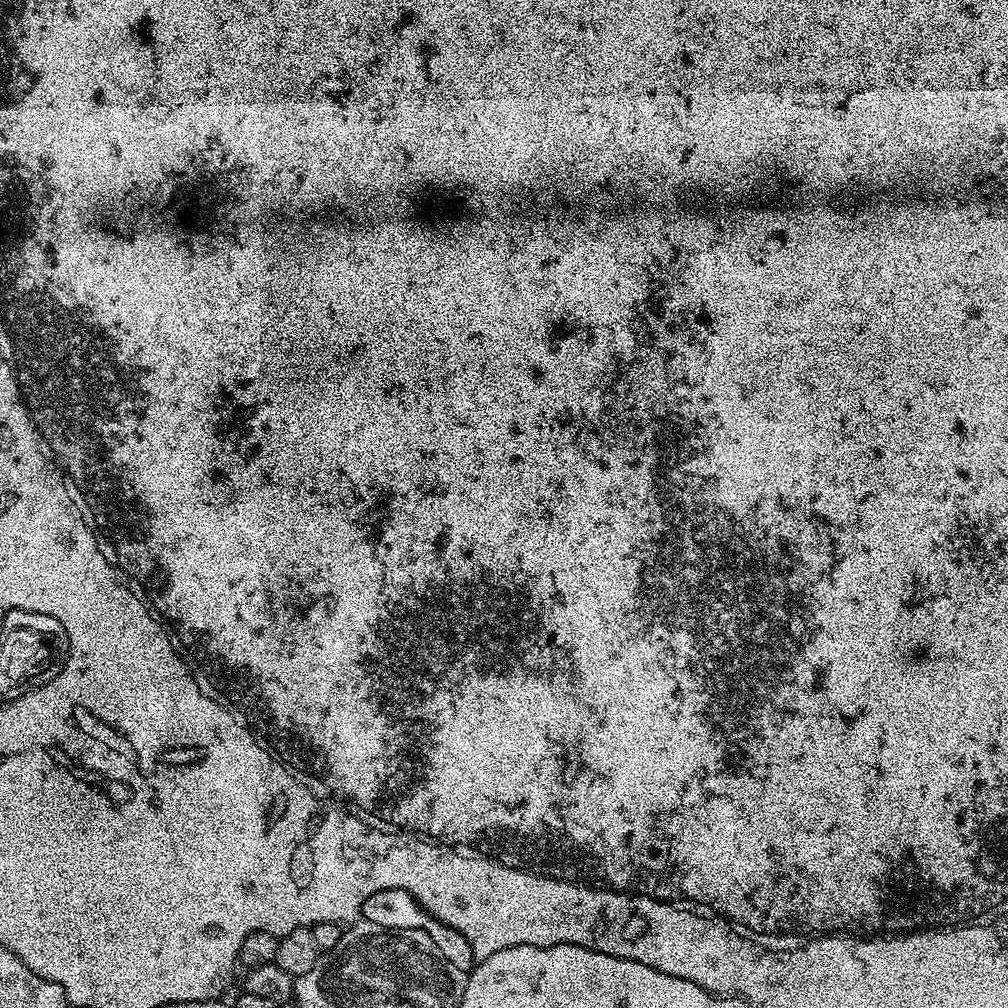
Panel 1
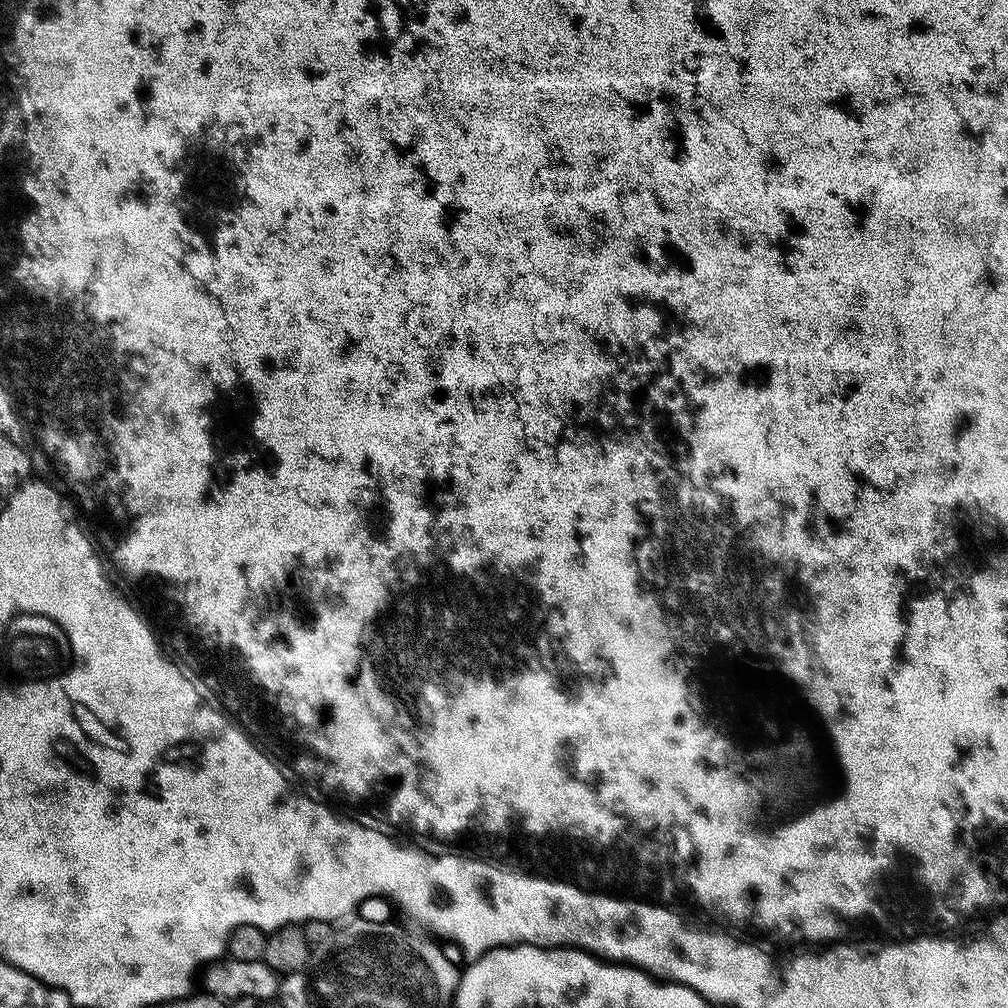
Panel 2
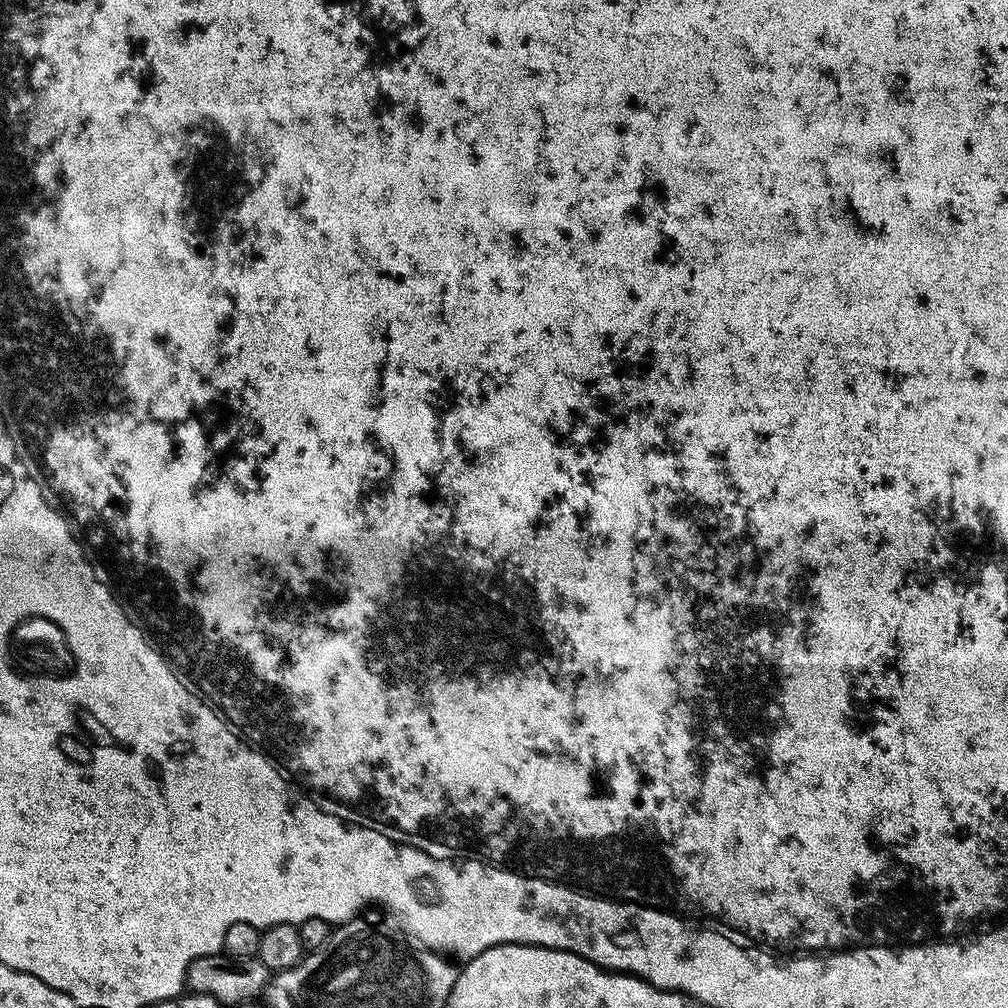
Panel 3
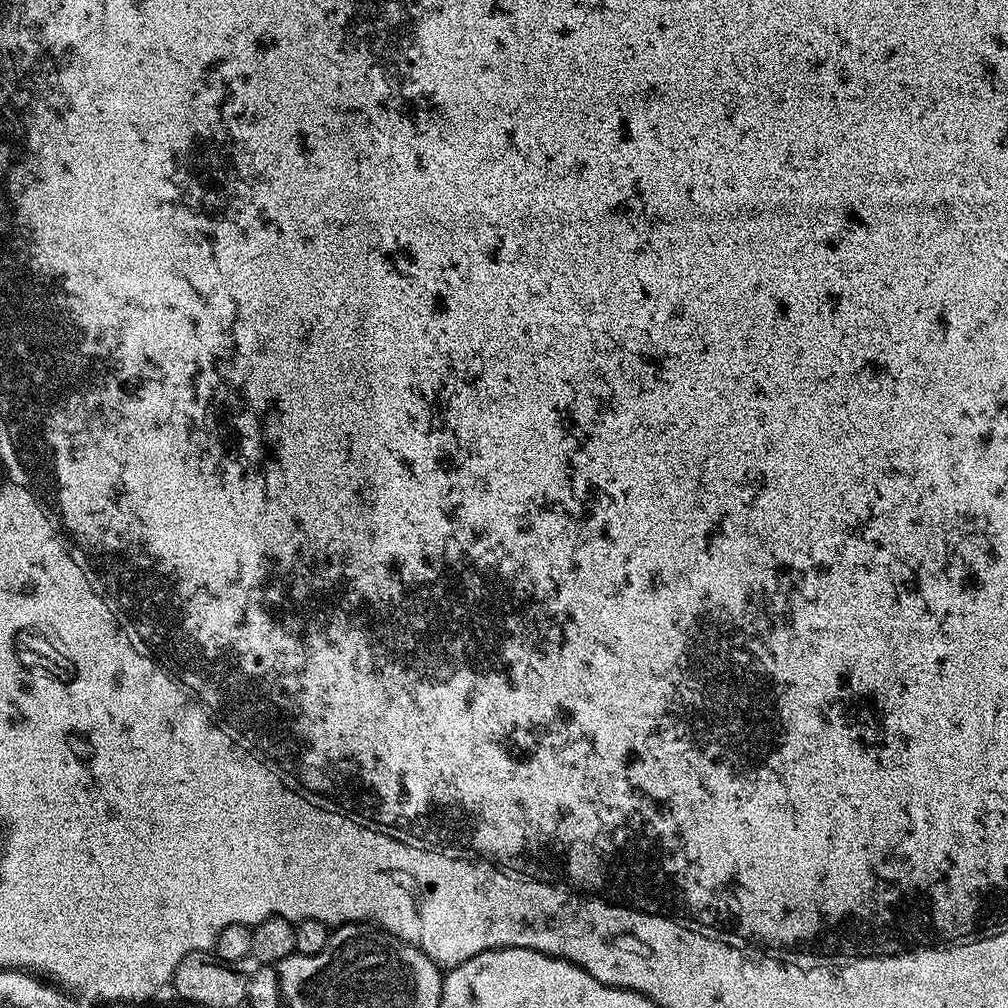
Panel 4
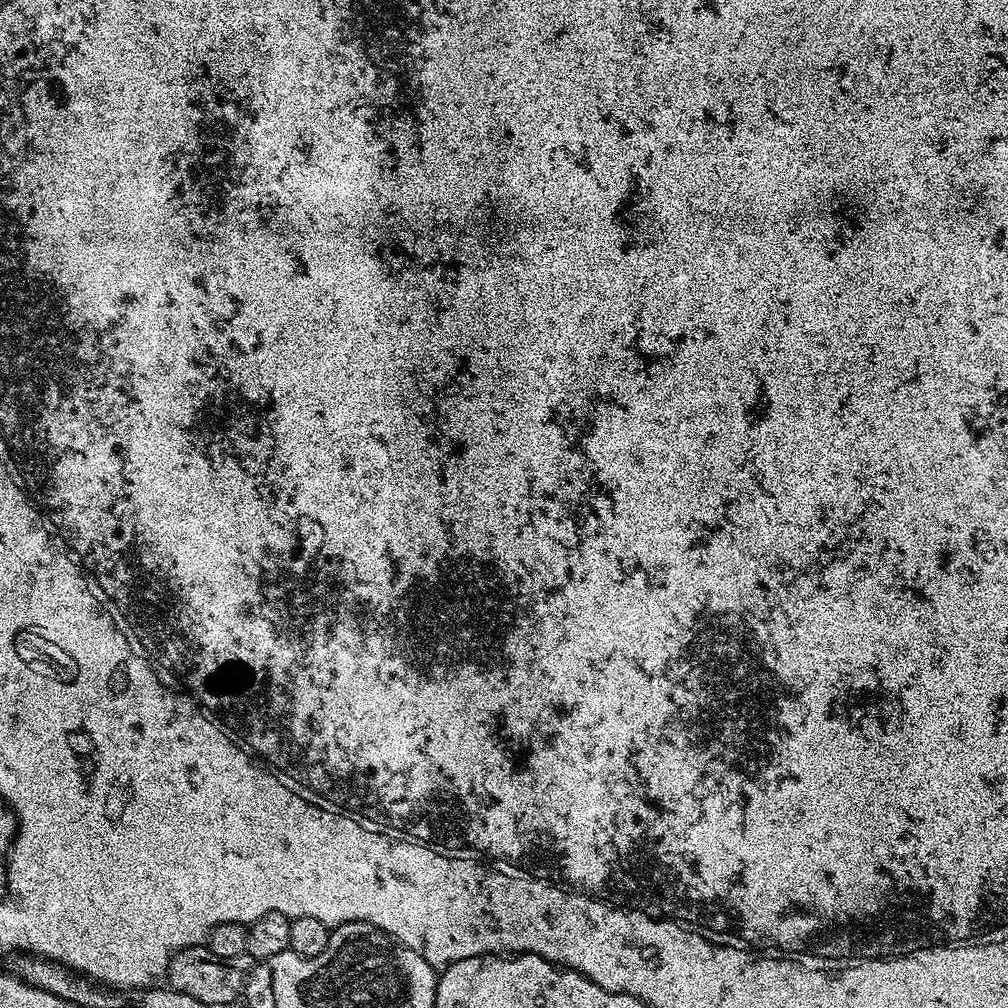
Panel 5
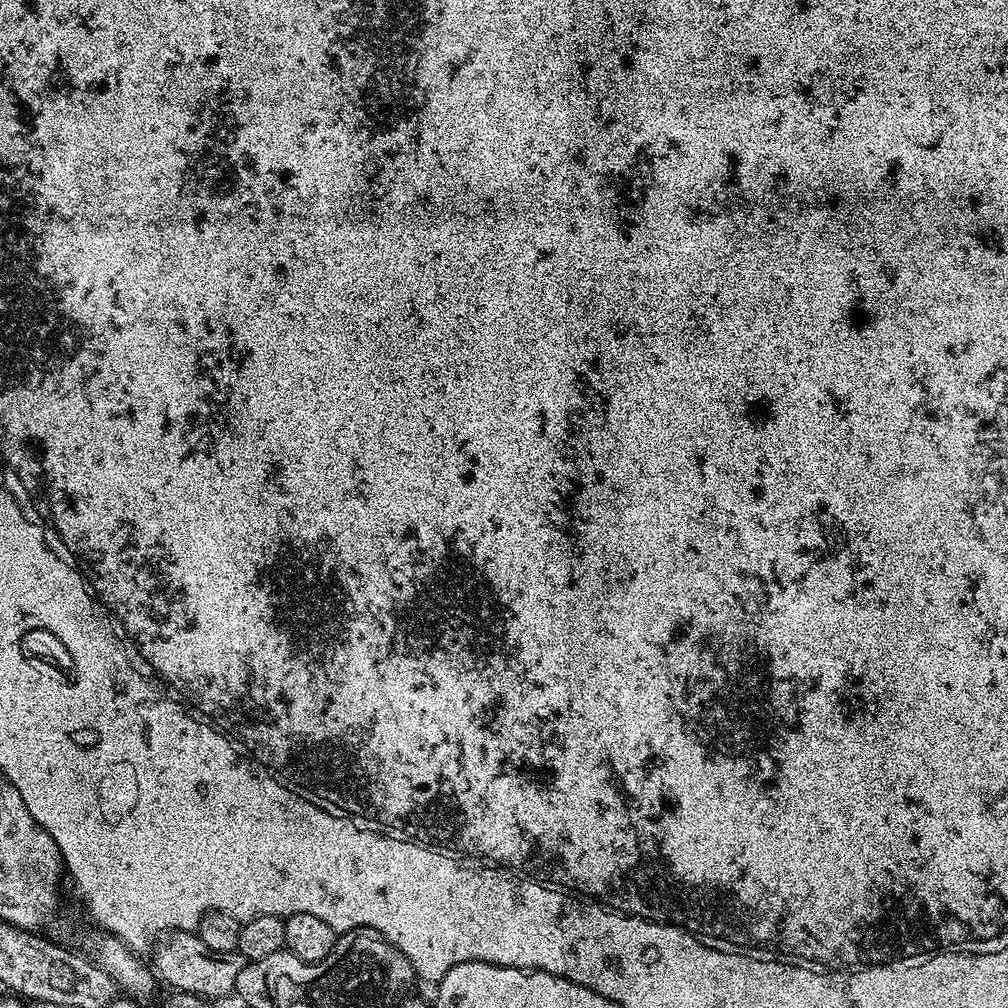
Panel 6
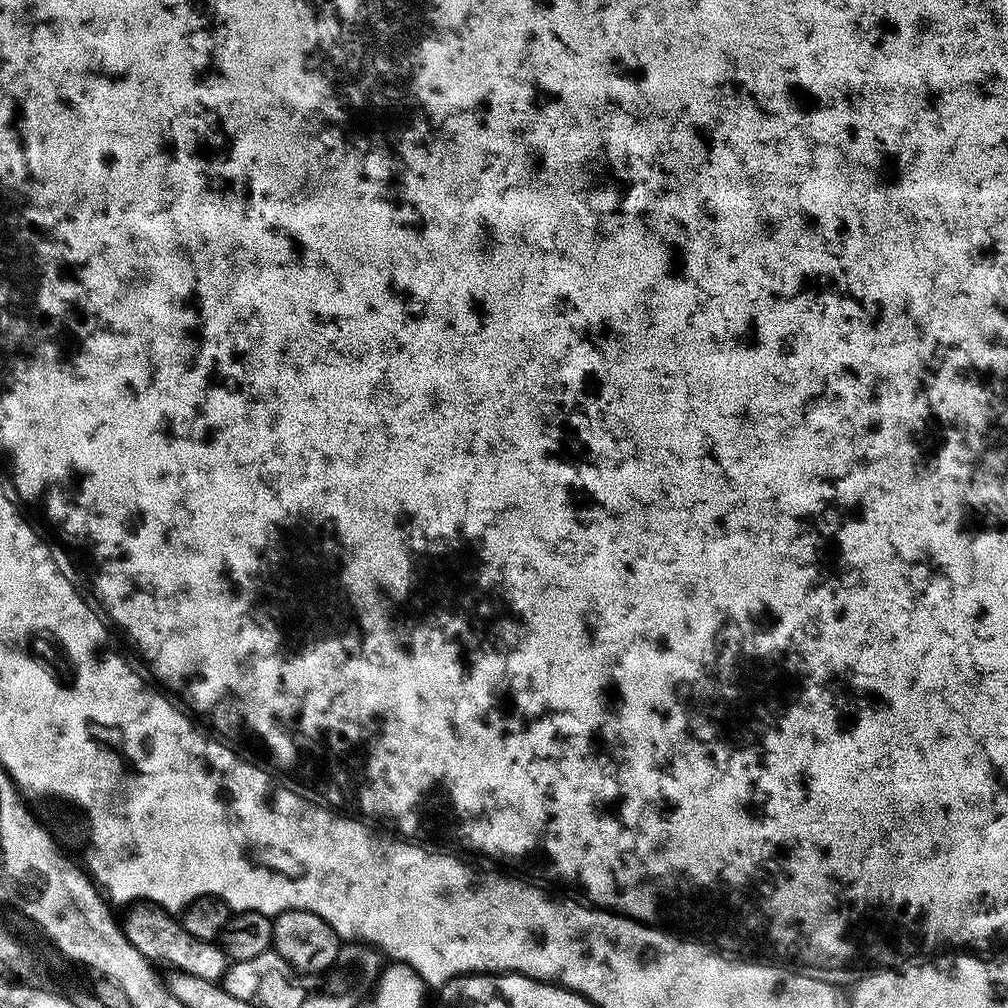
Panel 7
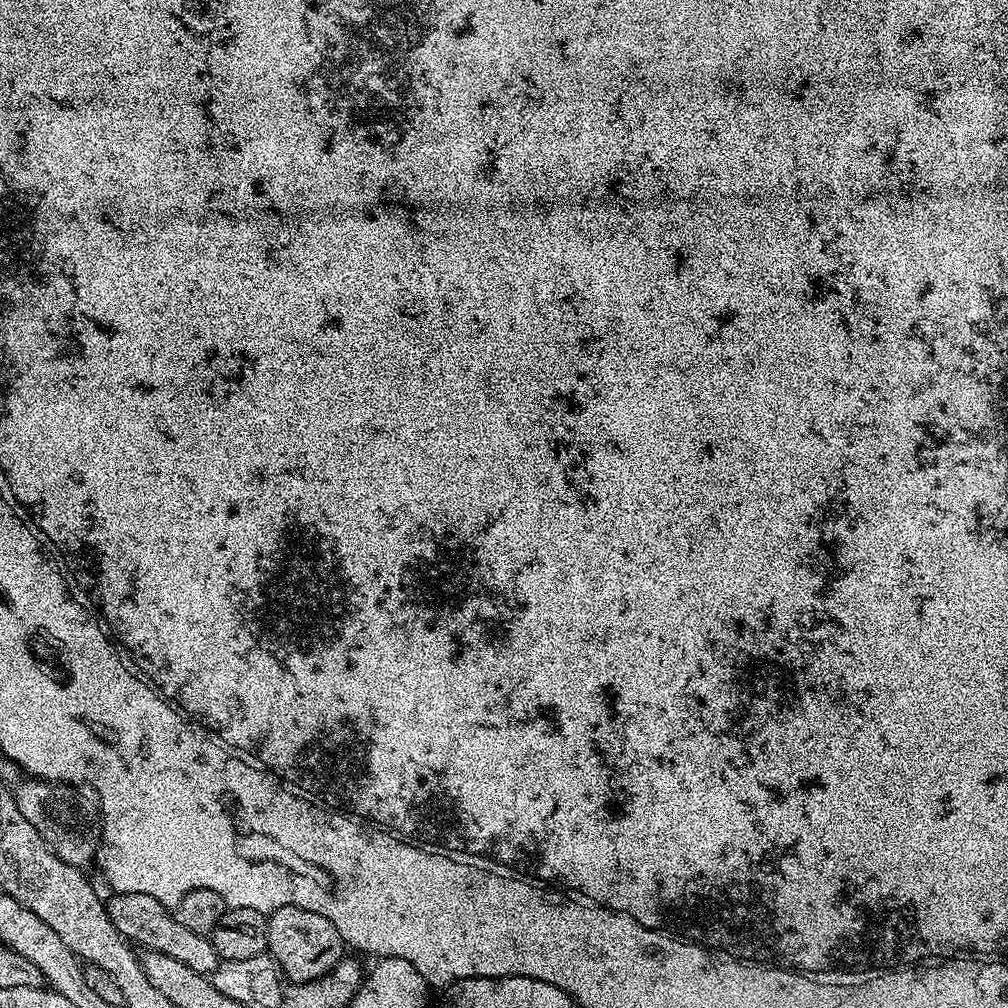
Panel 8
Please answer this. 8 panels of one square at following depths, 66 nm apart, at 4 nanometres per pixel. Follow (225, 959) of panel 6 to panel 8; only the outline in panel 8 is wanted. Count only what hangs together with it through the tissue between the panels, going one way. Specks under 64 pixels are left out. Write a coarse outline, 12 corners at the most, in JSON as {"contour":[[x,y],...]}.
{"contour":[[150,894],[106,900],[125,940],[190,970],[216,971],[211,939]]}

